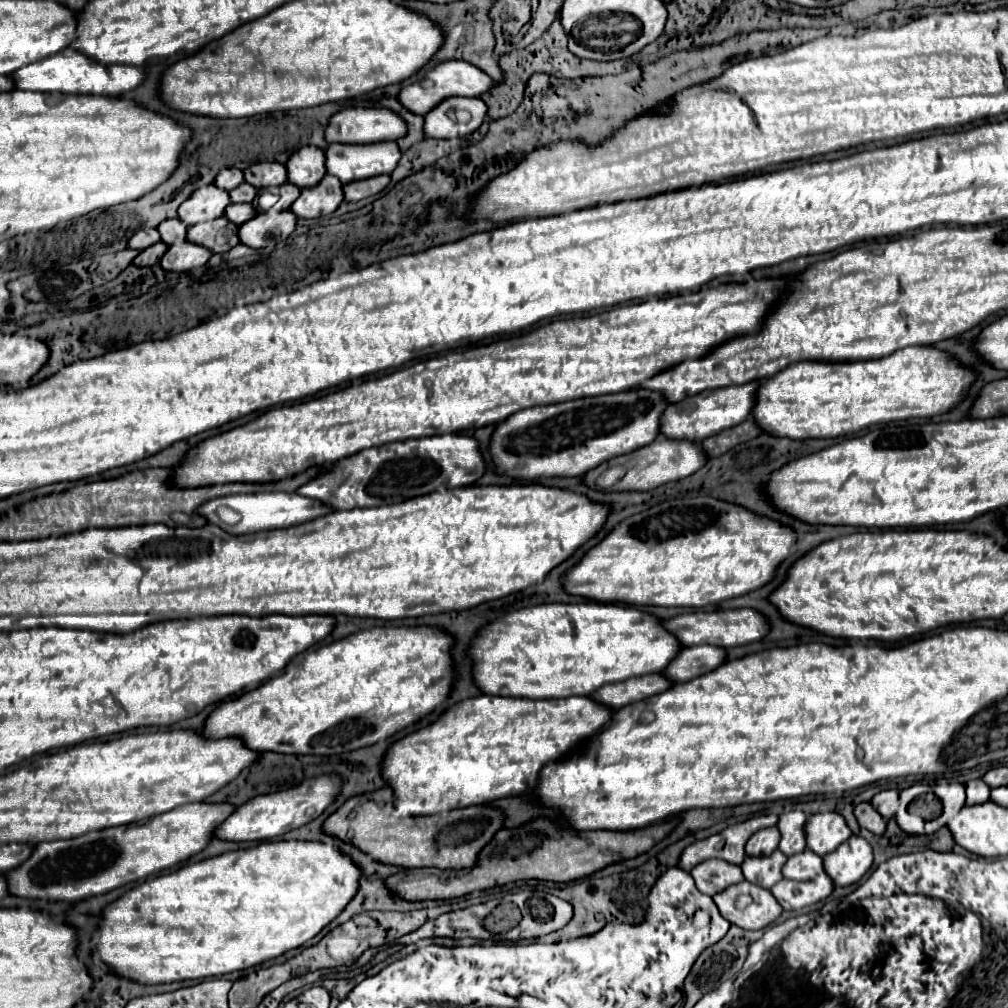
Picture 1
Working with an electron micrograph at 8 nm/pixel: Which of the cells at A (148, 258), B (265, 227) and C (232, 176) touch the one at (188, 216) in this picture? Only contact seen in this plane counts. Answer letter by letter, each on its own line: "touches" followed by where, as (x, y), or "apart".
A: apart
B: apart
C: touches (220, 188)

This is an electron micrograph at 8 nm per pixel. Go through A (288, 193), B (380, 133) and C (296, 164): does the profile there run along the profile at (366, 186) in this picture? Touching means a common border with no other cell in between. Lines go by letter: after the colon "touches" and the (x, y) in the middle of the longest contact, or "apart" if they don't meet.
A: apart
B: apart
C: apart

